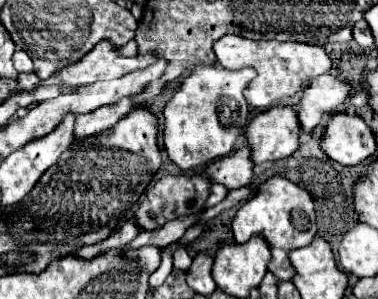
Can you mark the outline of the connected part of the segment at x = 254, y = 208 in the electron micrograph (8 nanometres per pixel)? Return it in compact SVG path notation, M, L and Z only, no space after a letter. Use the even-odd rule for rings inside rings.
M272 176L260 188L256 190L254 196L250 196L240 210L236 212L232 220L232 232L236 242L246 242L250 236L258 234L268 240L268 246L272 250L272 260L270 260L270 272L278 280L292 280L294 278L294 268L288 262L288 252L300 246L308 246L312 238L316 236L316 212L314 212L314 202L312 196L296 186L294 182L282 178L282 176Z

